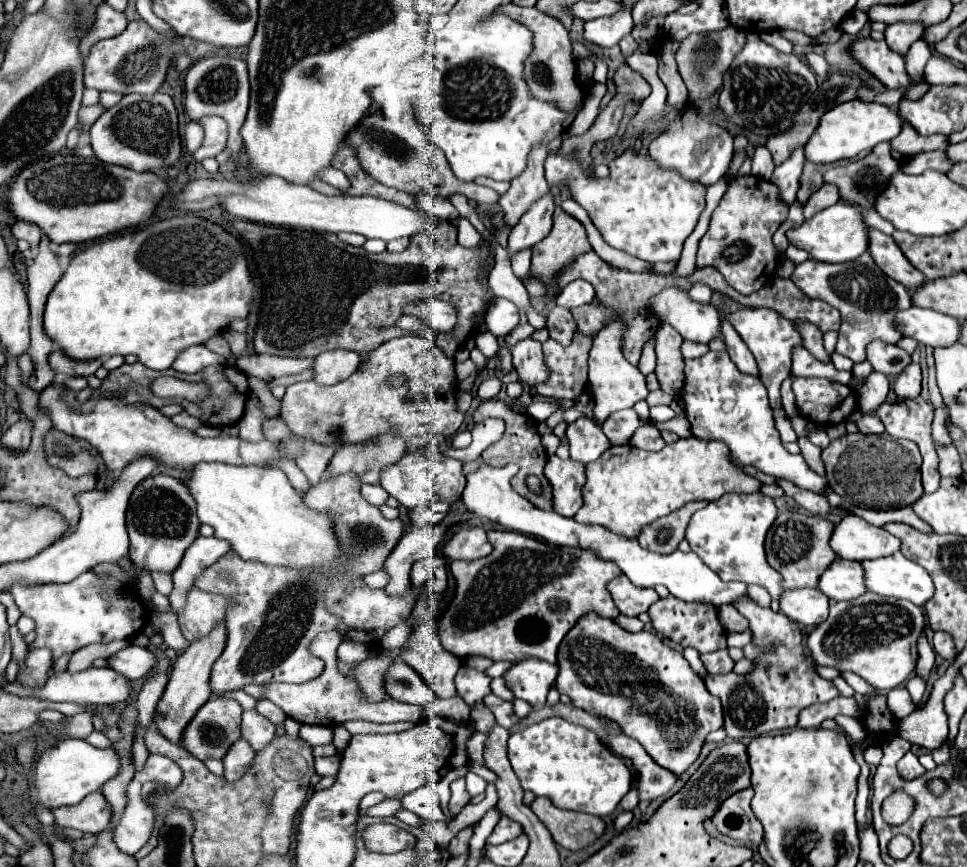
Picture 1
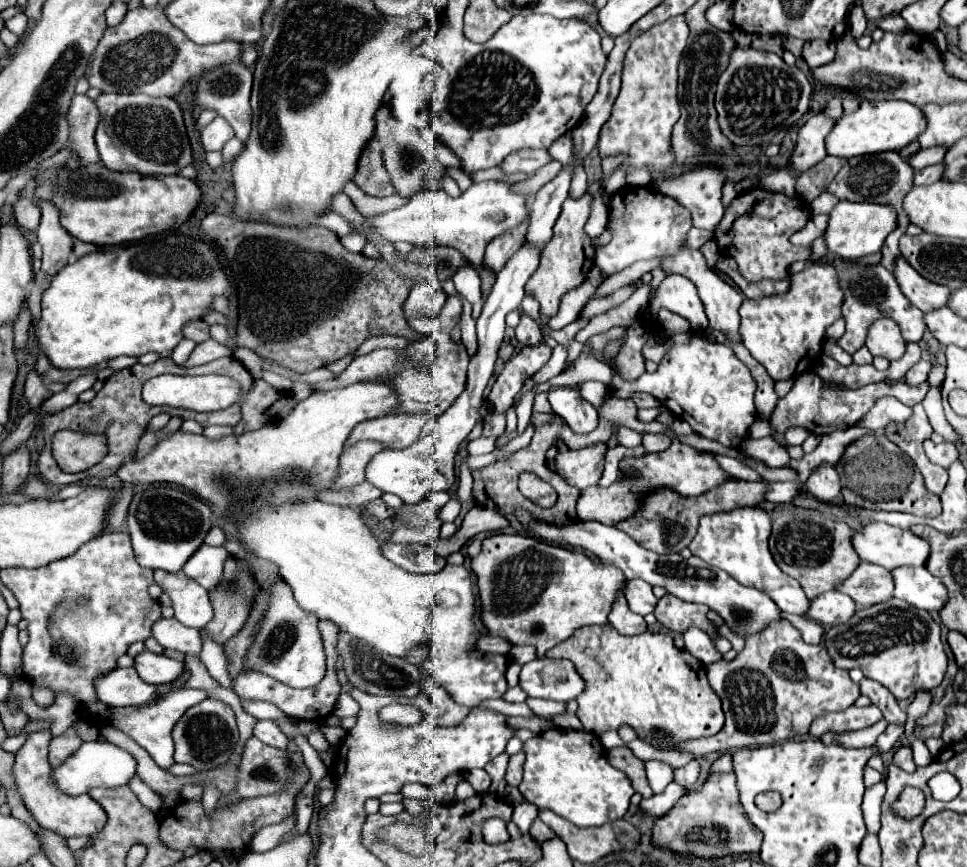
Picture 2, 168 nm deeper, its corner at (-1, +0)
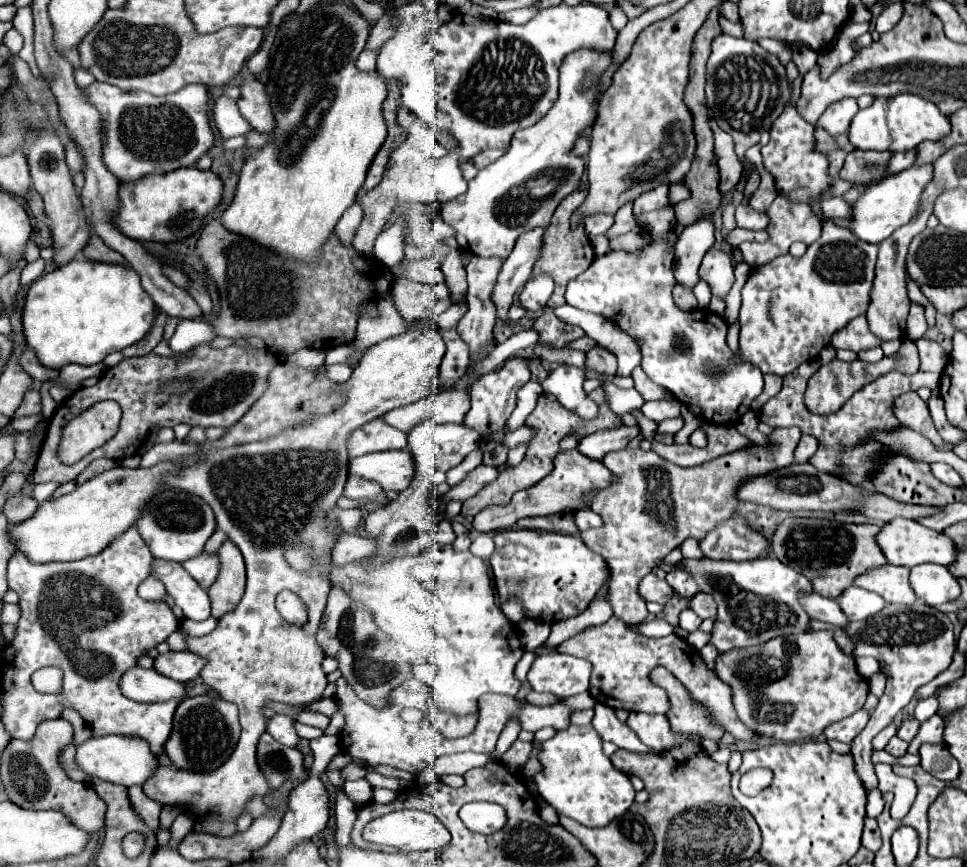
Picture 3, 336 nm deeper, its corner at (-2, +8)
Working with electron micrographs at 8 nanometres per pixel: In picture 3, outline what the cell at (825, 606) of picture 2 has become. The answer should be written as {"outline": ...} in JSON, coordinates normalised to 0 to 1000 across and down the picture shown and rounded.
{"outline":[[[879,676],[877,681],[873,681],[873,687],[869,687],[867,697],[873,701],[879,715],[896,715],[916,701],[916,692],[912,687],[887,676]]]}

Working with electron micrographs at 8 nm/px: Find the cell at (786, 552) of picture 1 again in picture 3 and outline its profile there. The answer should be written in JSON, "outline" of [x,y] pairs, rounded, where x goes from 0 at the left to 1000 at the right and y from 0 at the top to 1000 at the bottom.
{"outline":[[[813,597],[798,621],[796,637],[823,660],[836,664],[842,681],[854,690],[867,690],[883,669],[902,655],[918,651],[910,630],[906,627],[908,604],[873,604],[865,600],[846,597]]]}

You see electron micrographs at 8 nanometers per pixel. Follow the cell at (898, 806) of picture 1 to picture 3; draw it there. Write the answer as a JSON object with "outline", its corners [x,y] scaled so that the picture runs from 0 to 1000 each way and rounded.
{"outline":[[[925,849],[925,851],[920,854],[920,858],[916,860],[916,867],[920,867],[922,872],[935,872],[935,870],[937,870],[937,863],[939,863],[939,856],[935,856],[935,854],[931,854],[929,849]]]}

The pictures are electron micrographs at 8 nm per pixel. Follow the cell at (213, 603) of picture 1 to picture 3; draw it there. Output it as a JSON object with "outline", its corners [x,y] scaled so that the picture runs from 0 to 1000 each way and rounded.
{"outline":[[[157,646],[155,664],[165,669],[172,676],[172,683],[178,687],[180,697],[190,706],[196,715],[213,715],[217,713],[217,692],[215,685],[190,660],[184,648],[174,646]]]}

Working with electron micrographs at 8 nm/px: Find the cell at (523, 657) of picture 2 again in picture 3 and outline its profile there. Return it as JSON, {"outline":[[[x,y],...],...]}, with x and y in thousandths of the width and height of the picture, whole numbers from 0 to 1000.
{"outline":[[[544,715],[536,720],[536,729],[538,729],[538,740],[540,745],[550,752],[552,747],[556,747],[558,743],[563,743],[569,734],[569,720],[556,717],[556,715]]]}

